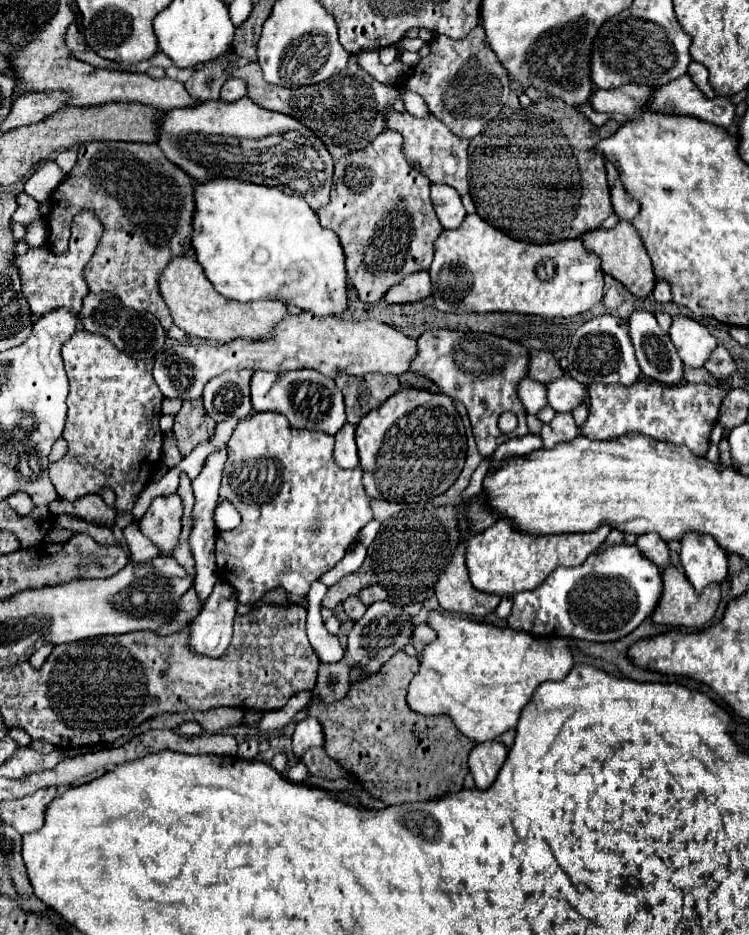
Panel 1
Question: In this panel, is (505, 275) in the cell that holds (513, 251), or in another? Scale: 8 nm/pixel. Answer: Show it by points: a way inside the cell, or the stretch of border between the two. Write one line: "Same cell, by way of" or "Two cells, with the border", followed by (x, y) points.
Same cell, by way of (507, 278)

